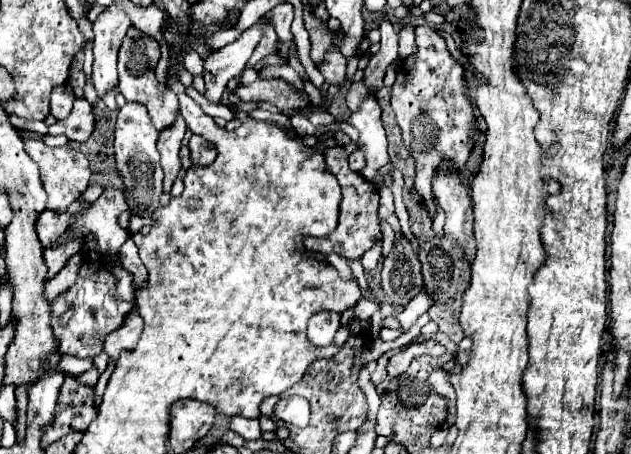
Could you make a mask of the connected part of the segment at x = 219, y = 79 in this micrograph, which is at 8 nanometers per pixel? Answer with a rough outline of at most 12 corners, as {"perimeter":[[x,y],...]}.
{"perimeter":[[262,16],[204,62],[206,98],[220,102],[272,24]]}

